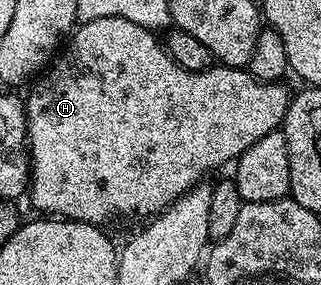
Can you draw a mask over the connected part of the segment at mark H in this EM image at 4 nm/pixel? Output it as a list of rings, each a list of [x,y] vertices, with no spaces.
[[[120,18],[94,19],[77,25],[63,47],[64,55],[60,54],[55,59],[56,67],[52,66],[43,75],[45,78],[26,94],[26,149],[30,159],[30,185],[26,194],[27,197],[32,197],[33,208],[44,213],[41,215],[55,216],[69,222],[88,222],[91,226],[99,227],[110,221],[112,214],[117,214],[120,218],[136,218],[141,214],[142,217],[151,219],[167,206],[171,206],[181,194],[187,194],[193,186],[201,185],[211,170],[216,170],[227,162],[235,163],[240,155],[245,154],[254,144],[258,144],[262,136],[283,127],[290,101],[290,93],[288,94],[284,84],[260,82],[253,74],[248,73],[247,69],[223,64],[213,65],[211,70],[187,70],[169,56],[165,43],[161,39],[159,42],[156,37],[157,35],[146,27]]]

